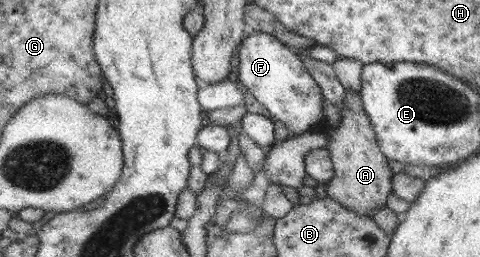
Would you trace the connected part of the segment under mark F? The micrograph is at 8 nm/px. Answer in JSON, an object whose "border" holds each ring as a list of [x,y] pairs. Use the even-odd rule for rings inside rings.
{"border":[[[253,32],[243,39],[238,52],[238,80],[257,98],[258,102],[270,111],[271,116],[280,120],[290,134],[301,135],[318,131],[323,125],[328,128],[327,120],[322,114],[321,88],[315,83],[296,51],[290,50],[276,37],[264,32]]]}

